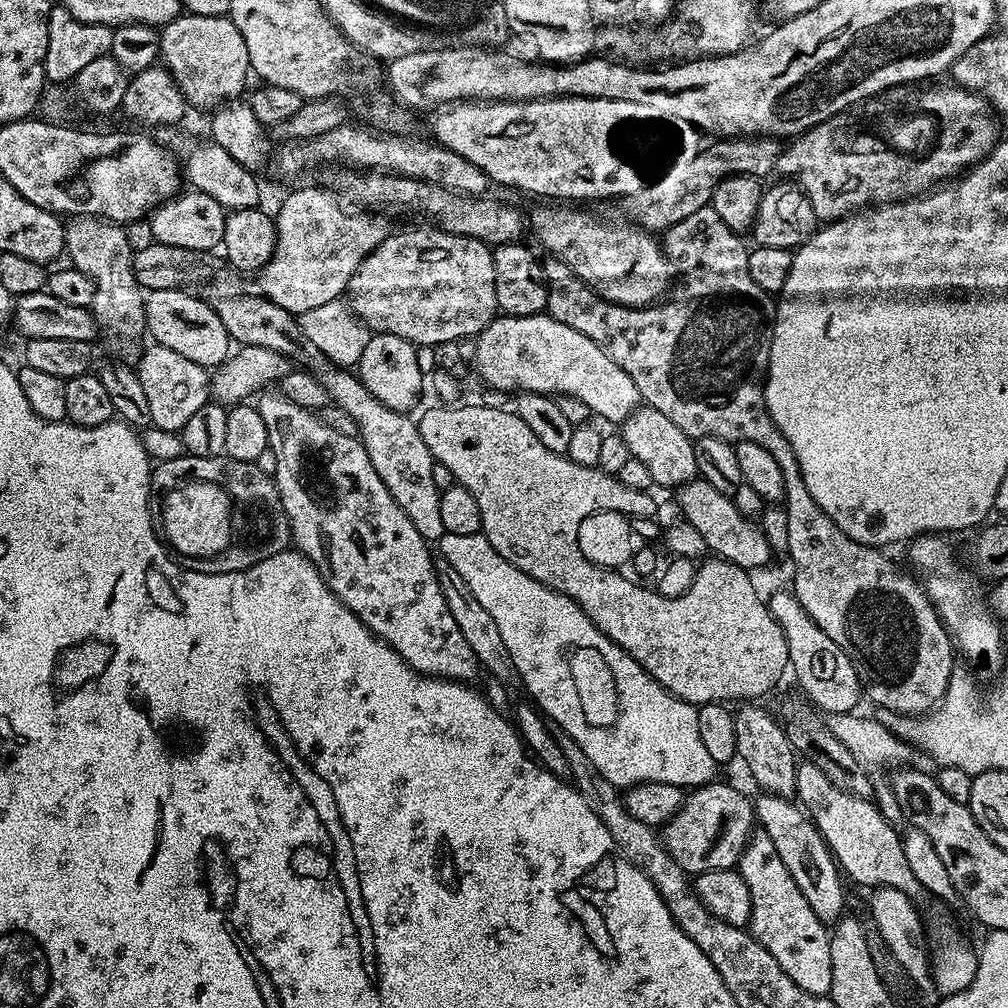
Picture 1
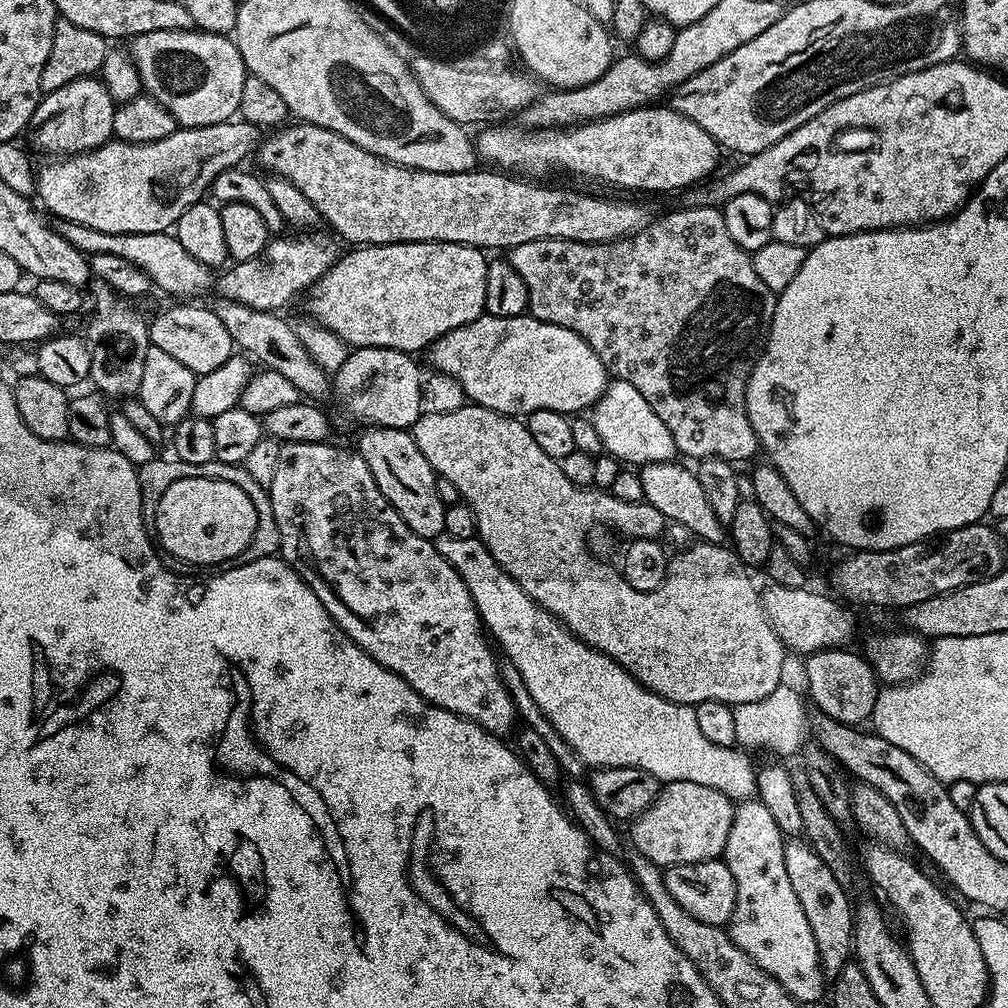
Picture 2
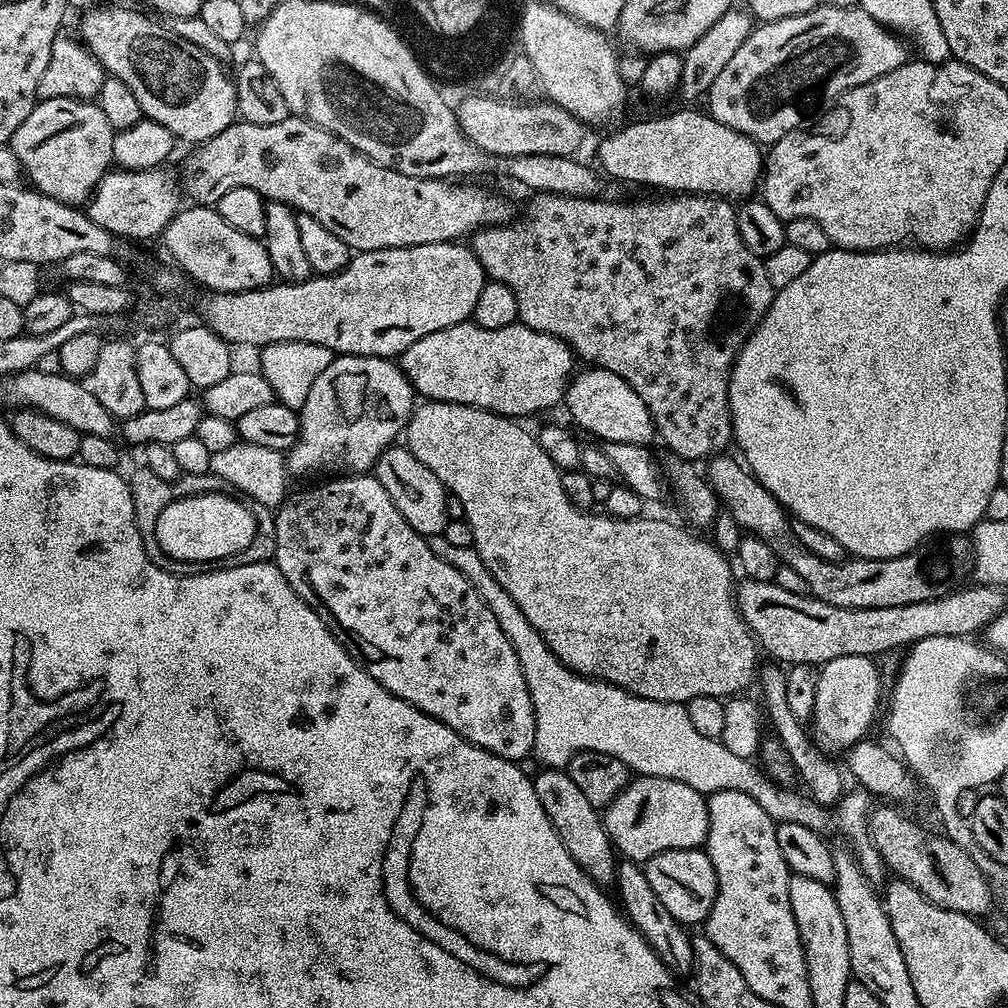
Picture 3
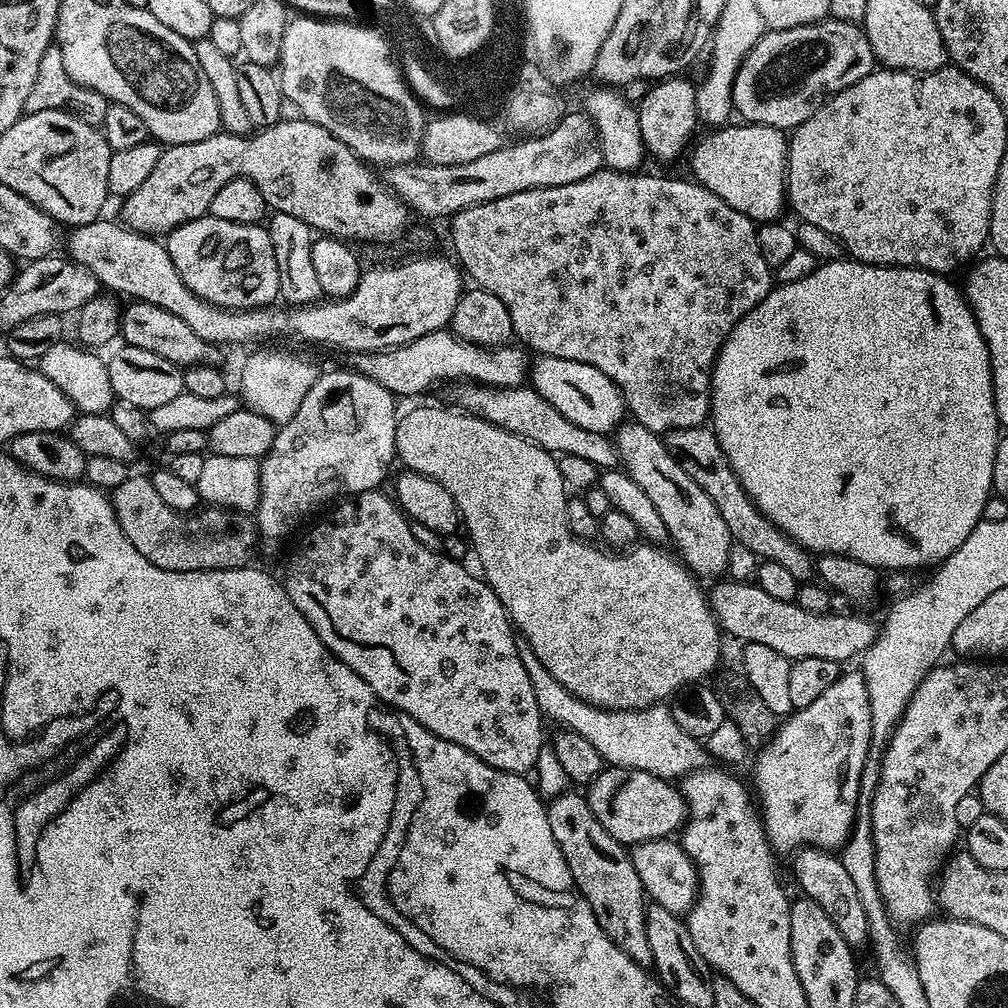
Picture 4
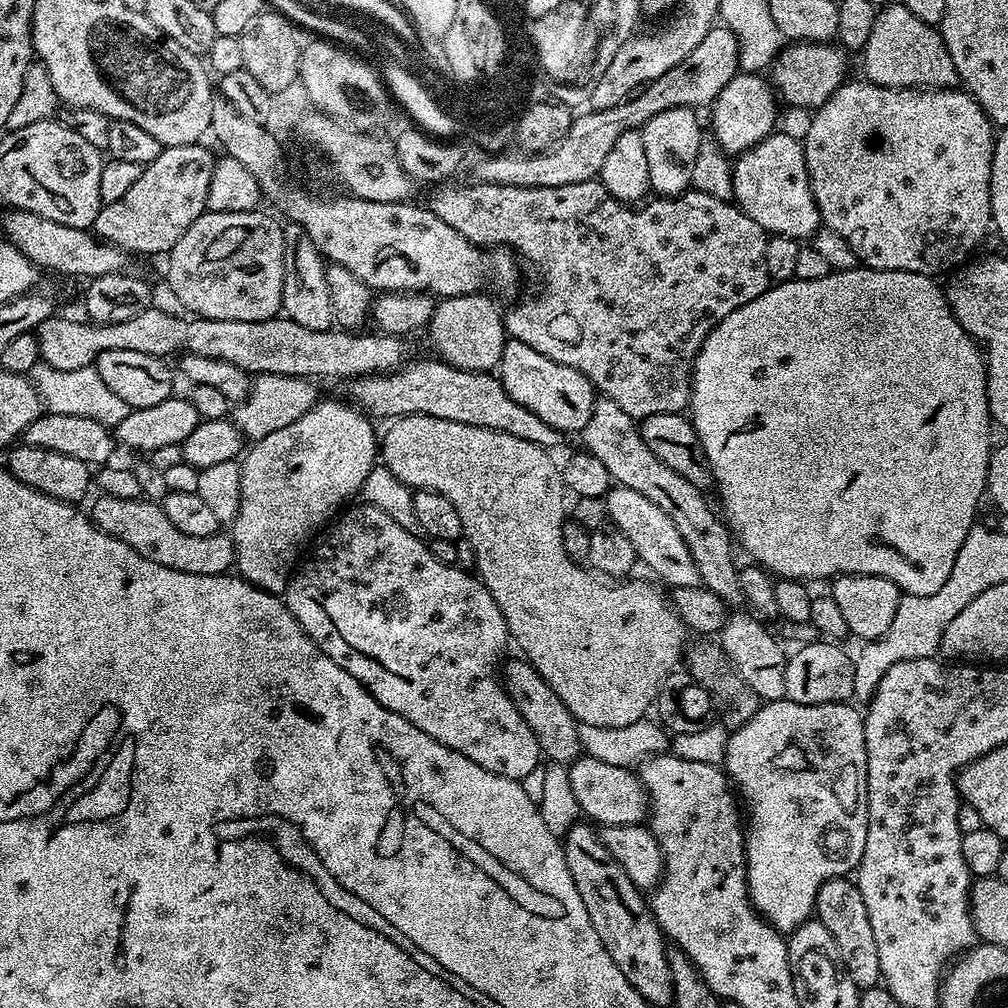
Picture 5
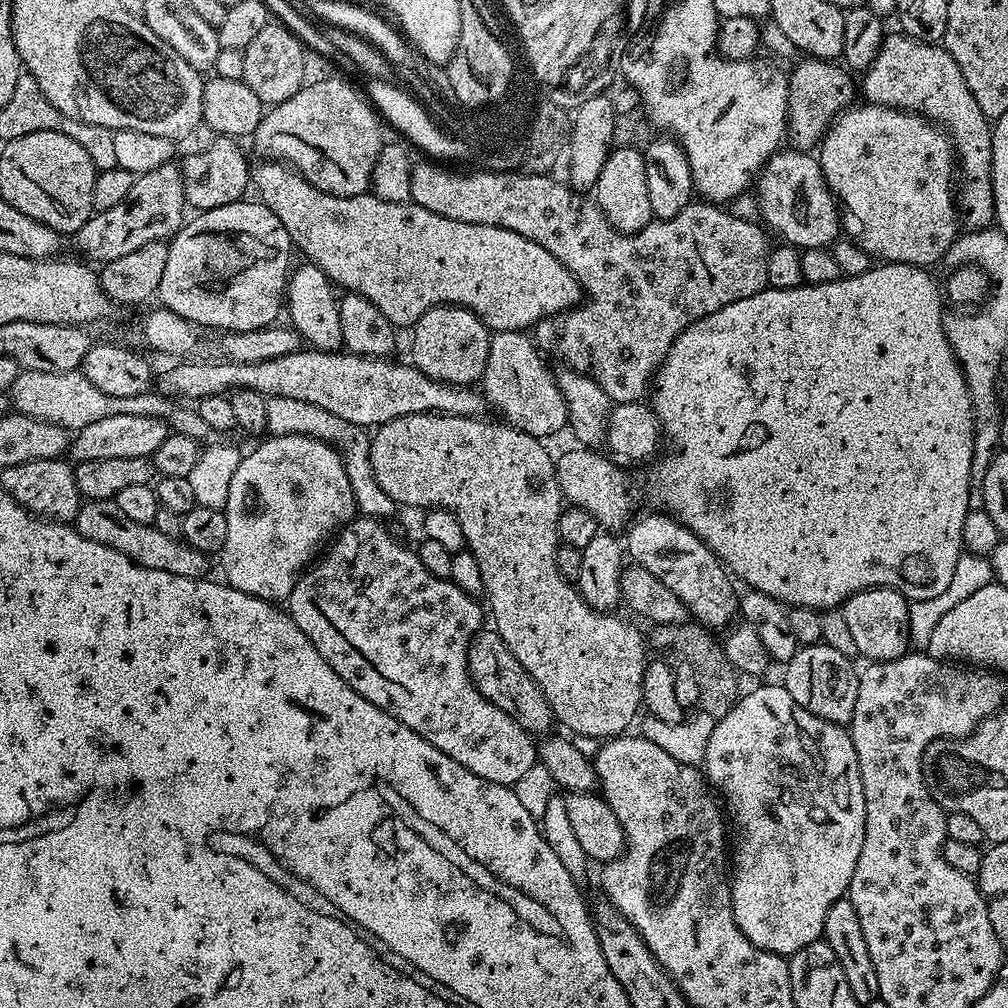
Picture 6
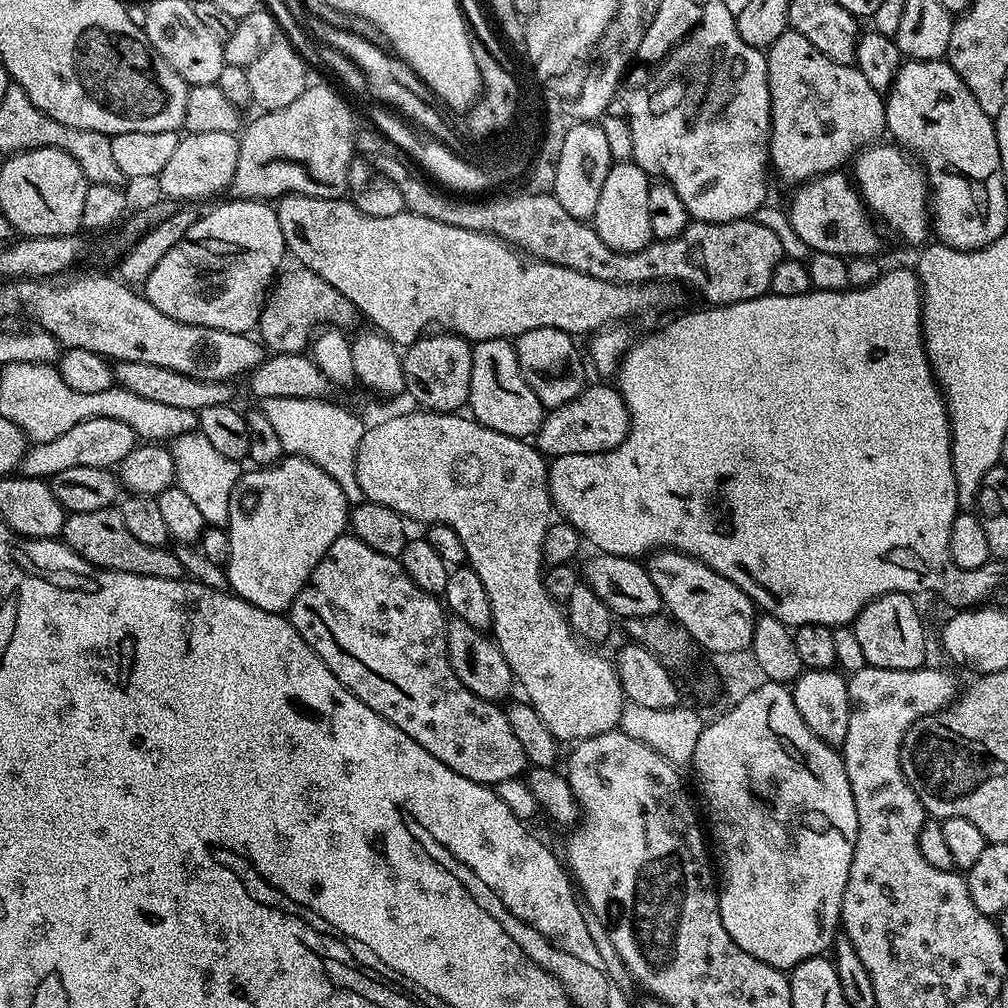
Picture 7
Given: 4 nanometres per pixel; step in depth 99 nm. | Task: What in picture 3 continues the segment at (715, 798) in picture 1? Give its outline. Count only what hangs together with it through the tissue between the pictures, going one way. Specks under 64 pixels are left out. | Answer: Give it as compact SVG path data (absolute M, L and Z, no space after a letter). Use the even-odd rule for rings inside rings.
M641 776L629 779L628 784L603 809L602 819L612 846L625 860L646 862L662 850L699 848L708 839L708 802L705 793L670 778Z

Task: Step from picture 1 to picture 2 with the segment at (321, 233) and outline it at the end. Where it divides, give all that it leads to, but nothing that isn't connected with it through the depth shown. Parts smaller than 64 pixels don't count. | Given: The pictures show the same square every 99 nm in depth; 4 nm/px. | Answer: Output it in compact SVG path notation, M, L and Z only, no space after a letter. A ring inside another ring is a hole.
M292 234L289 240L280 240L284 238L269 239L268 245L258 253L254 258L249 260L242 260L233 263L232 269L224 276L224 293L227 299L245 304L251 308L257 308L263 312L279 313L280 308L284 308L287 304L292 304L296 299L303 297L312 285L318 282L318 278L322 278L328 270L330 270L332 263L338 258L338 251L336 252L337 241L331 235L324 236L319 240L318 237L312 236L316 234Z

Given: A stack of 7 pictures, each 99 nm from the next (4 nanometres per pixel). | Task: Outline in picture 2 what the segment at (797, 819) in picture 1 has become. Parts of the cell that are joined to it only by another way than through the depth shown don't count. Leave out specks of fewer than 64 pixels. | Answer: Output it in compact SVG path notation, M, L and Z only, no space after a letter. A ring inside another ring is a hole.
M789 839L784 846L784 861L786 874L790 874L790 886L794 886L794 894L814 933L814 943L818 945L818 958L825 977L835 978L853 955L853 901L848 901L848 896L844 893L847 892L845 885L840 884L834 874L830 874L826 862L818 858L806 839Z

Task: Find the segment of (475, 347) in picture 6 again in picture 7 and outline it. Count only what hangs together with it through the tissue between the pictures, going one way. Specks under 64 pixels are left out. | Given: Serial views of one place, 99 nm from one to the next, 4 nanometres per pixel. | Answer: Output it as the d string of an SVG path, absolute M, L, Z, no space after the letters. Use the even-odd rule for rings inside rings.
M447 330L433 331L407 345L402 359L407 395L412 395L421 409L456 414L467 405L470 398L470 366L474 366L474 358L472 344L464 337Z

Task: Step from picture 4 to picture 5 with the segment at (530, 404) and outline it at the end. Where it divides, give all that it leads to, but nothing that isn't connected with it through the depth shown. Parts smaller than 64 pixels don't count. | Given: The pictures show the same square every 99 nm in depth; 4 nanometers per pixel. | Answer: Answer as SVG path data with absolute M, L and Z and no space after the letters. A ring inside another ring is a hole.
M439 358L420 360L417 364L405 363L395 372L374 376L358 376L351 381L352 396L361 412L369 417L388 416L433 416L446 418L450 422L462 422L466 426L482 426L498 430L502 434L514 434L522 442L534 442L545 450L552 450L561 433L552 426L546 426L542 418L530 414L526 406L518 406L510 394L500 385L499 375L492 372L470 372L458 370Z

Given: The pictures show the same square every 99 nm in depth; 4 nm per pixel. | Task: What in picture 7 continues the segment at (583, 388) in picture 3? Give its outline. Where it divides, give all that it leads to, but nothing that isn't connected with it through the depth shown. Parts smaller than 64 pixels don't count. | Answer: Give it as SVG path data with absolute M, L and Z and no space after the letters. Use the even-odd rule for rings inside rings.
M508 338L478 340L472 344L472 357L474 366L470 366L470 398L467 402L467 407L472 408L471 419L490 430L498 430L498 434L535 437L546 410L522 374L515 343Z

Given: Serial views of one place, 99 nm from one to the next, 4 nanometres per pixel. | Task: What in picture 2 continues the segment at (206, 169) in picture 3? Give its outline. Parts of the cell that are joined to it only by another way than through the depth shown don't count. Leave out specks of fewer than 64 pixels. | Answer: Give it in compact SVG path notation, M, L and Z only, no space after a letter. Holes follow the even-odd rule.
M303 122L289 123L265 135L258 148L259 156L265 173L294 182L294 186L298 186L298 190L302 190L302 194L306 194L306 198L314 202L321 221L325 225L328 223L333 228L331 231L341 241L349 240L349 245L352 246L413 244L431 240L468 244L471 248L481 250L510 250L514 246L522 246L522 242L539 240L576 240L579 244L607 244L610 240L623 240L625 236L641 232L650 219L650 213L632 200L607 200L604 196L586 196L570 188L551 188L548 184L540 184L544 182L517 178L500 170L427 172L407 168L370 154L370 150L362 150L362 146L342 138L342 134L334 134L334 130Z

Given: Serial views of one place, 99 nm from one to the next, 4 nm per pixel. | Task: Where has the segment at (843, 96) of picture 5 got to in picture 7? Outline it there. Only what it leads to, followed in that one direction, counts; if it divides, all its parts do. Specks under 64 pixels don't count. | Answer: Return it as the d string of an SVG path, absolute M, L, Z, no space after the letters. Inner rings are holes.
M877 142L861 148L854 157L860 197L873 217L908 244L920 246L930 236L930 193L924 169L895 143Z

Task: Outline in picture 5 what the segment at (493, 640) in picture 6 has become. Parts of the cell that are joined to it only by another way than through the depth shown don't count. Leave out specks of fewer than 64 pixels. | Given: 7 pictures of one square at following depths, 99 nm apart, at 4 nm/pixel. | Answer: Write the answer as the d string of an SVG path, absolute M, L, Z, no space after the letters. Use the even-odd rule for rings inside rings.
M523 658L512 660L508 665L505 663L502 668L502 683L508 689L508 695L512 697L514 706L522 718L534 730L536 741L540 743L540 751L549 761L555 762L560 766L567 766L581 755L580 730L578 721L566 710L562 698L550 690L546 681L532 669L531 664Z

